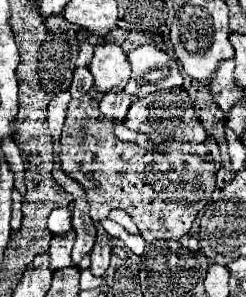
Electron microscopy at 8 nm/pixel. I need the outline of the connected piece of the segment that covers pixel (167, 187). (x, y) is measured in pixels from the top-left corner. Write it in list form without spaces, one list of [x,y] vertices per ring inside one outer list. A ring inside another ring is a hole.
[[[83,95],[81,99],[71,99],[67,109],[67,119],[61,135],[61,167],[63,171],[77,179],[81,187],[85,187],[87,201],[91,205],[91,219],[103,221],[111,209],[123,209],[129,213],[129,217],[139,227],[141,237],[147,243],[153,241],[179,241],[183,235],[189,233],[197,213],[209,203],[213,189],[215,189],[215,165],[209,161],[207,155],[193,155],[193,153],[181,153],[181,151],[147,151],[135,143],[119,141],[113,133],[117,119],[105,117],[99,111],[99,101],[93,95]]]

